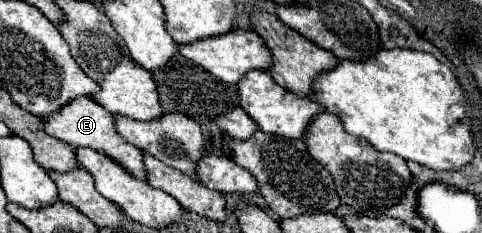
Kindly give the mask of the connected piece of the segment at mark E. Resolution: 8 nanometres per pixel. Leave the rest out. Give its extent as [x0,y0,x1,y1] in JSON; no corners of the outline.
[44,97,146,181]

